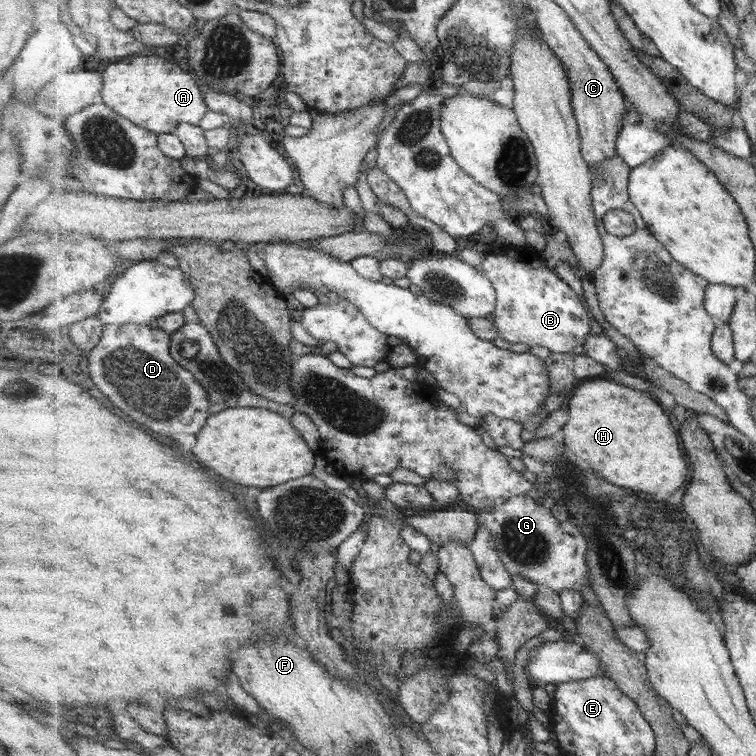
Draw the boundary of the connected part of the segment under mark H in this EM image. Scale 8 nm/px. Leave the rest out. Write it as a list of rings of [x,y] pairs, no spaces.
[[[604,377],[585,381],[569,398],[565,444],[605,480],[649,494],[677,492],[689,478],[689,460],[679,448],[679,434],[663,406],[649,393]]]

